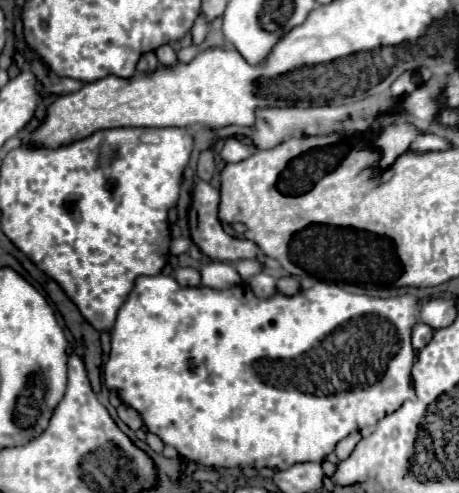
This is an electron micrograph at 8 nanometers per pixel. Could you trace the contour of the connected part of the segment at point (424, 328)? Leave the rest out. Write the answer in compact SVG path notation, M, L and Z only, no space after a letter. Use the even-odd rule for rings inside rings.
M418 322L414 328L412 328L412 346L416 350L424 348L428 344L428 340L432 338L432 328L424 322Z

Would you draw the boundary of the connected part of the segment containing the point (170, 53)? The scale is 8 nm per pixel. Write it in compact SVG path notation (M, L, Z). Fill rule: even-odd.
M170 44L160 46L160 48L156 50L156 56L158 56L160 64L164 64L164 66L170 66L170 64L176 62L176 54L174 54L174 48L172 48Z

